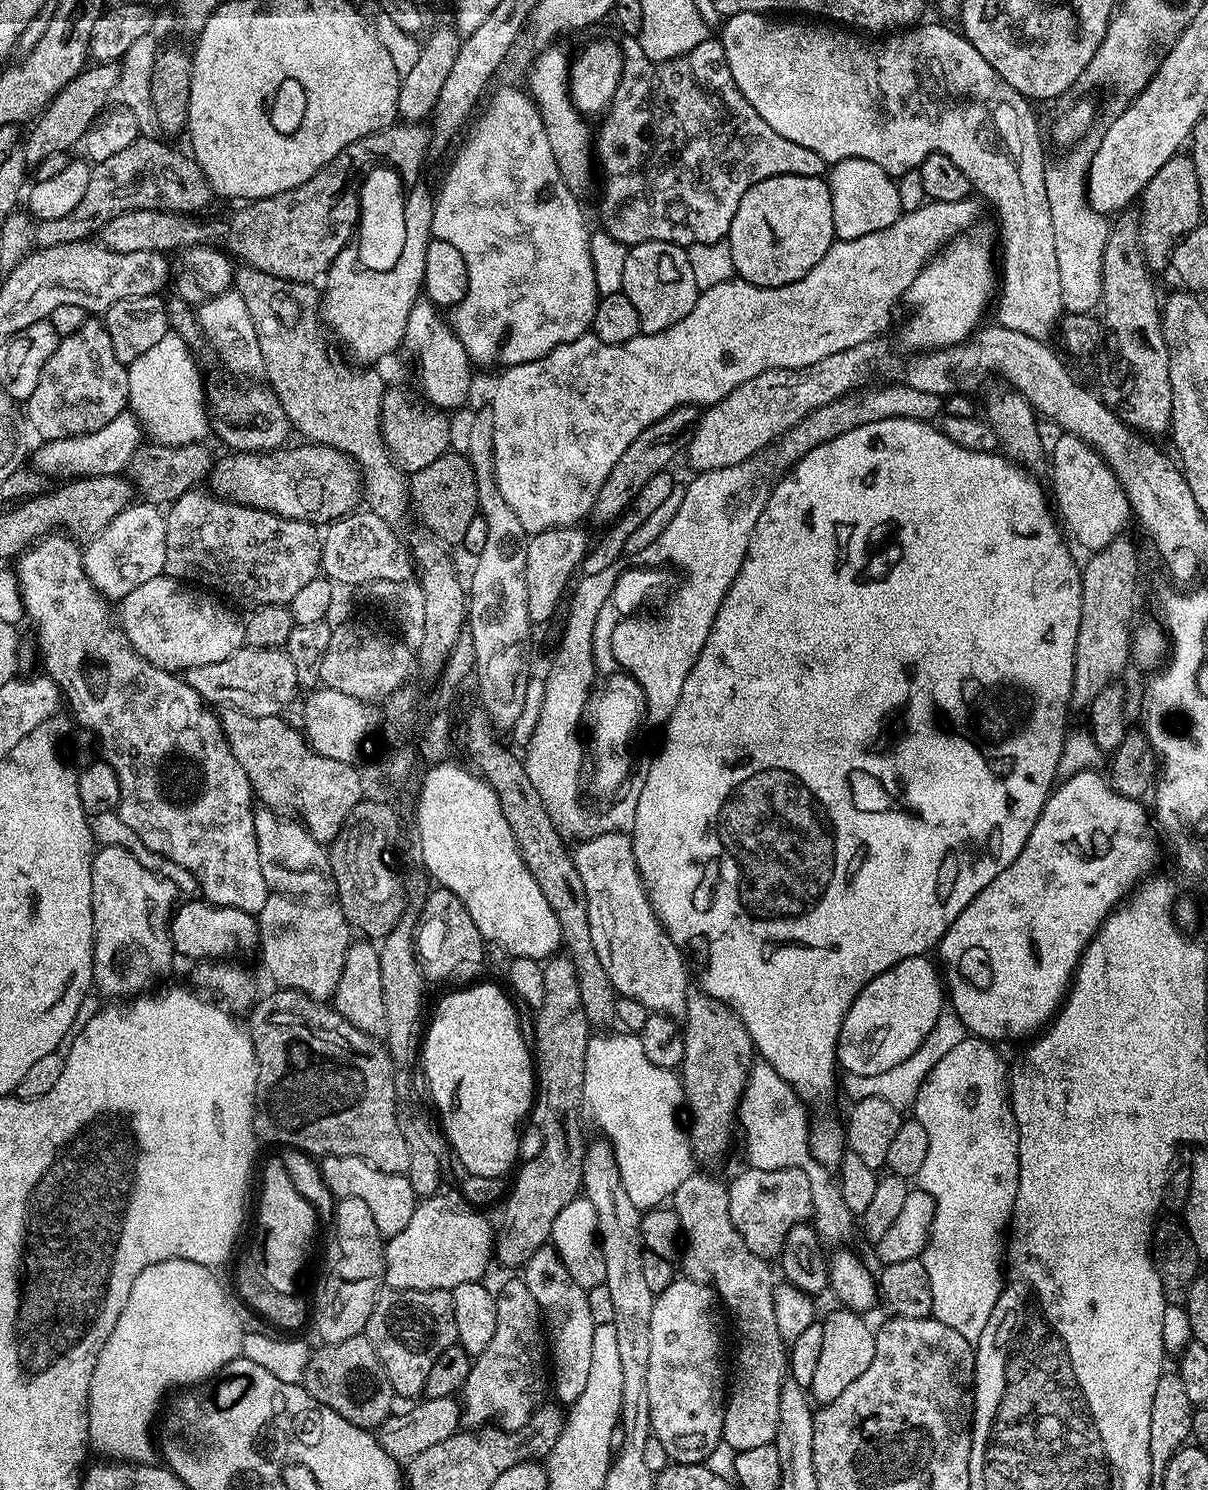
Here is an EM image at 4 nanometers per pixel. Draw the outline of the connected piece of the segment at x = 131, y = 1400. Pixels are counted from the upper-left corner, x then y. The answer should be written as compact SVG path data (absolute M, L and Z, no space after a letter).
M167 1260L154 1266L146 1266L134 1286L130 1286L130 1298L110 1334L106 1346L98 1354L94 1374L90 1378L88 1395L88 1443L101 1452L101 1457L112 1462L148 1462L154 1456L154 1436L148 1431L152 1419L171 1388L184 1390L211 1381L222 1371L226 1362L240 1355L245 1329L228 1301L222 1285L216 1281L217 1273L189 1260Z

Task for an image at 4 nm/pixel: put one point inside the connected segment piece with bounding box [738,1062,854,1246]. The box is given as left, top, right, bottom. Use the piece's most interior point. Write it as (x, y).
(775, 1120)

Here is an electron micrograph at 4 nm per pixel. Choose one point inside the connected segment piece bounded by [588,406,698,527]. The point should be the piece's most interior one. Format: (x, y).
(650, 453)

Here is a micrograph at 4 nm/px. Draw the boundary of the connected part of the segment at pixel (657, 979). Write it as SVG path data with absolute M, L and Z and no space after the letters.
M598 832L596 836L581 840L575 846L577 848L572 852L572 861L578 874L582 874L582 886L586 890L590 942L594 942L598 962L602 962L602 970L606 970L606 978L610 978L612 987L621 997L636 999L648 1008L649 1013L660 1012L677 1022L683 1021L690 991L688 968L684 965L686 956L667 936L656 917L656 911L652 908L640 872L636 868L631 835L622 832Z

